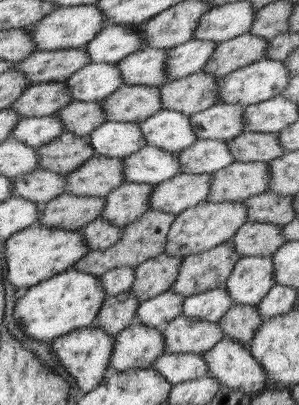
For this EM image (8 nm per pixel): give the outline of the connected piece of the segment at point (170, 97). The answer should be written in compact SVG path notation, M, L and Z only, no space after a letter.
M200 70L176 81L166 81L160 87L161 108L189 116L220 102L217 92L218 78Z

